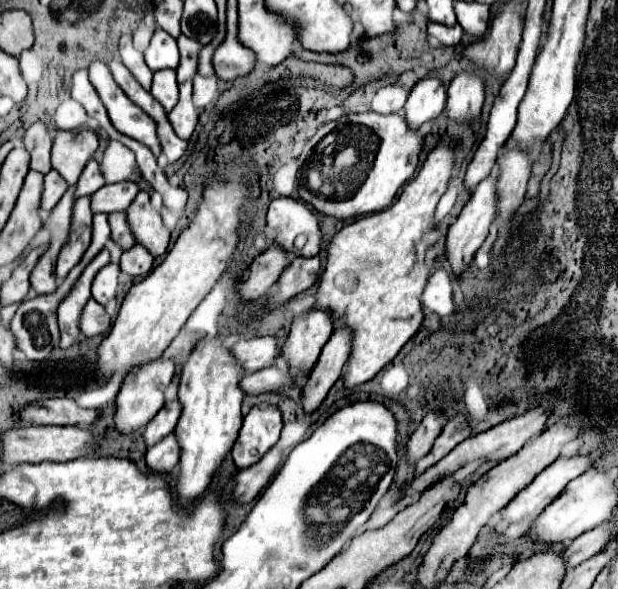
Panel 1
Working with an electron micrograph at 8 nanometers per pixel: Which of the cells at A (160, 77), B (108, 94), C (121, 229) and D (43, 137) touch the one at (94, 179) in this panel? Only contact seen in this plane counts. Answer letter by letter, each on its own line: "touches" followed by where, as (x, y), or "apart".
A: apart
B: apart
C: apart
D: apart

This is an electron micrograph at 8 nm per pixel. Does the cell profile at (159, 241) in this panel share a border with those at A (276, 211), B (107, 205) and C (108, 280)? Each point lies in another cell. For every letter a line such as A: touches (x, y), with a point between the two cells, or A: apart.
A: apart
B: touches (132, 201)
C: apart

